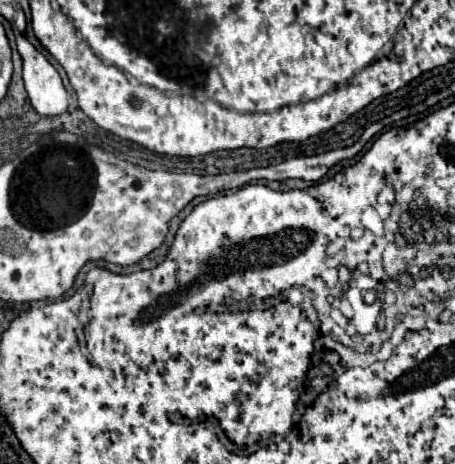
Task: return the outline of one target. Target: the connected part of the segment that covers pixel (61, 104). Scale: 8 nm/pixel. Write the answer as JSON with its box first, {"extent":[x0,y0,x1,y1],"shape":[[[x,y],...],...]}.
{"extent":[17,38,69,116],"shape":[[[17,38],[17,50],[23,58],[23,80],[31,106],[41,116],[63,114],[69,106],[69,94],[55,66],[35,50],[25,38]]]}

